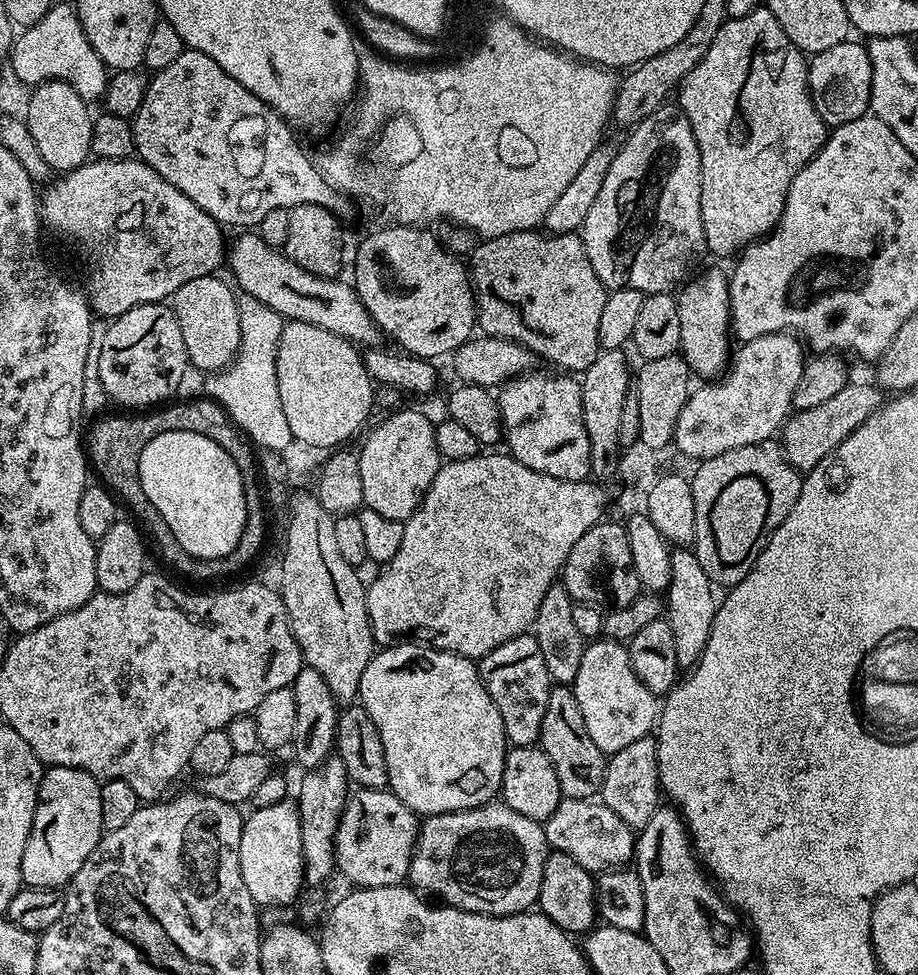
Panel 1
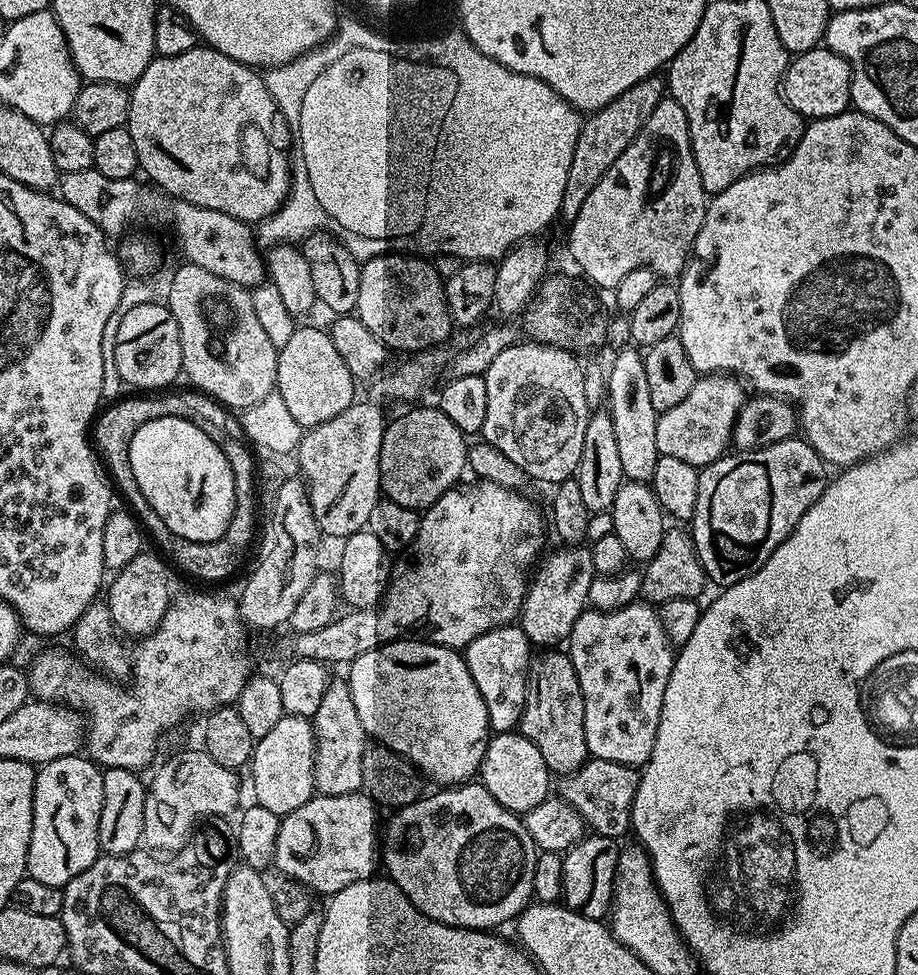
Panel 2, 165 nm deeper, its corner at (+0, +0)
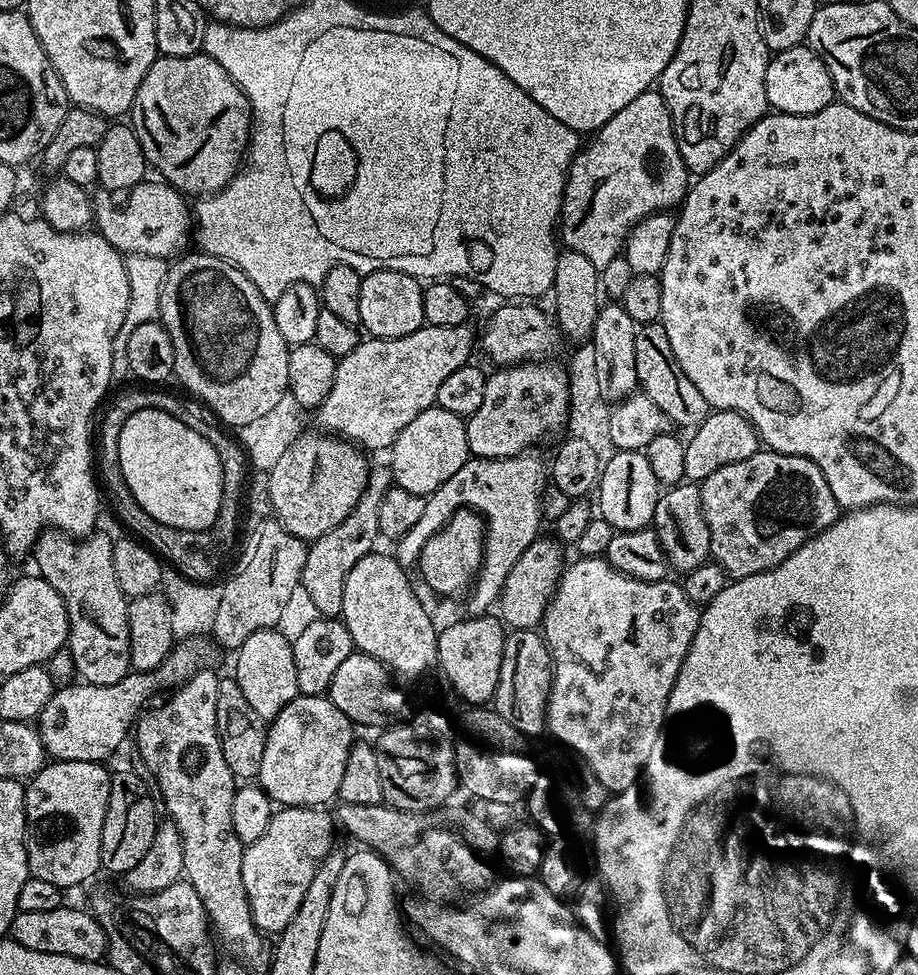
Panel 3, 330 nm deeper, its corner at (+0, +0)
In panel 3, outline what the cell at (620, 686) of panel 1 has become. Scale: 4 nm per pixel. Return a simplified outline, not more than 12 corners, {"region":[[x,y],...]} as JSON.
{"region":[[598,556],[542,635],[548,727],[636,787],[701,609]]}

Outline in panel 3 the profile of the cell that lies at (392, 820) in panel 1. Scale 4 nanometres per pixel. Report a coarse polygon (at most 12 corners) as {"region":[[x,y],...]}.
{"region":[[320,808],[273,811],[242,854],[250,914],[279,934],[332,851]]}

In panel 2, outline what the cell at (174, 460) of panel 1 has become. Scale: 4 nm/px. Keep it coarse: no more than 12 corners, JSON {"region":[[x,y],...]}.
{"region":[[194,422],[138,426],[129,458],[171,535],[214,542],[232,462]]}

